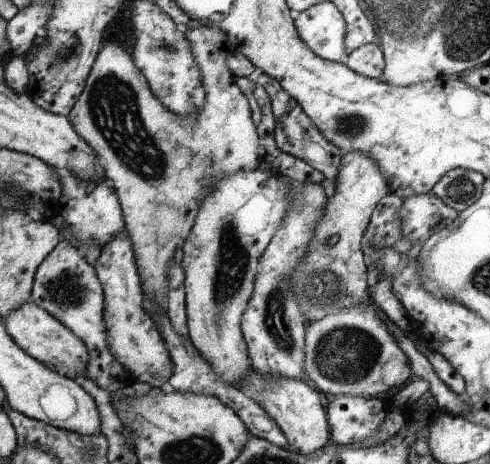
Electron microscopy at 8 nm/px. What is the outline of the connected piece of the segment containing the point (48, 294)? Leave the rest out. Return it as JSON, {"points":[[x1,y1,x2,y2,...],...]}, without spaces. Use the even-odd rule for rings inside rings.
{"points":[[66,239,61,240,39,267,38,273,35,274,30,301,55,316,85,343,89,349,86,371,88,381,108,393,120,392,133,385,134,378,111,354,111,349,108,347,103,284,100,283,95,267,89,264,79,249,68,243]]}

